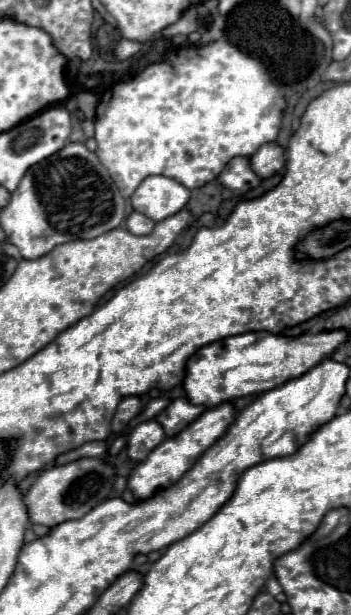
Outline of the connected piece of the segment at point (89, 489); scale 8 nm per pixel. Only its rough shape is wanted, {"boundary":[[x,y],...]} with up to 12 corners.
{"boundary":[[79,459],[43,471],[23,497],[55,527],[107,499],[115,469]]}

